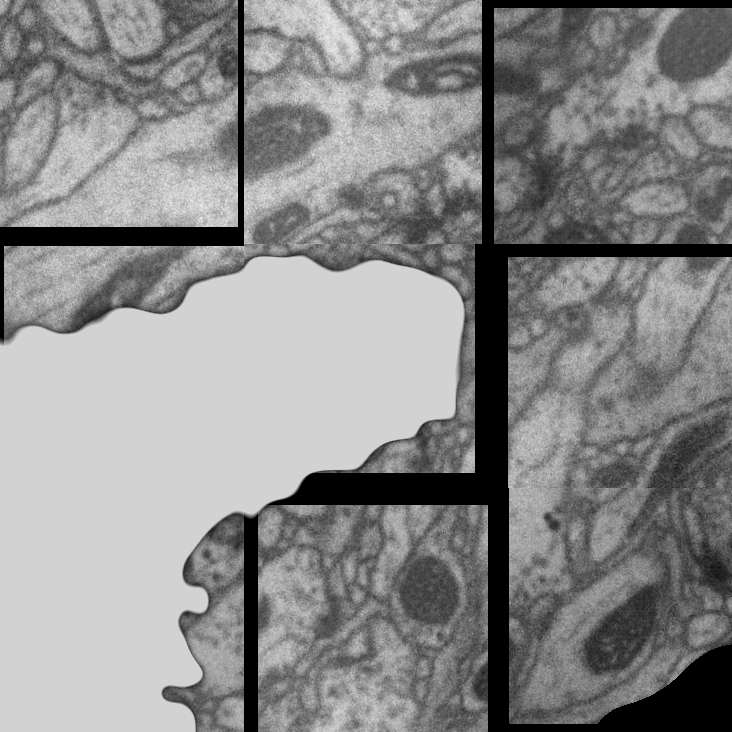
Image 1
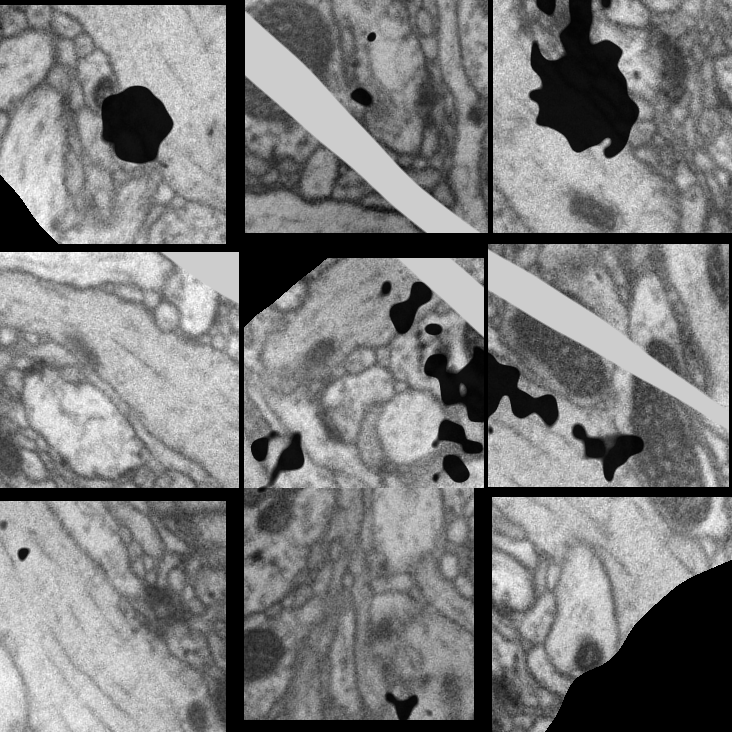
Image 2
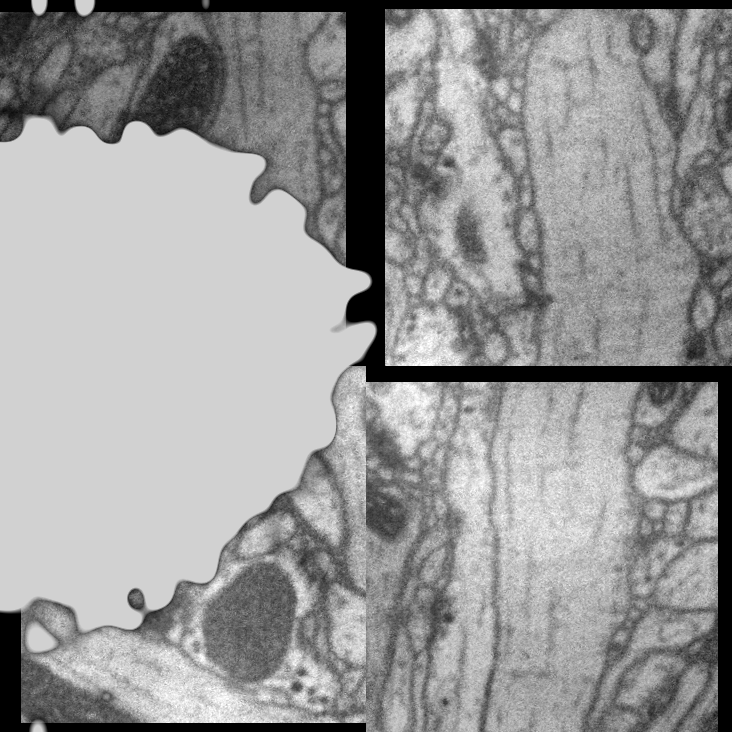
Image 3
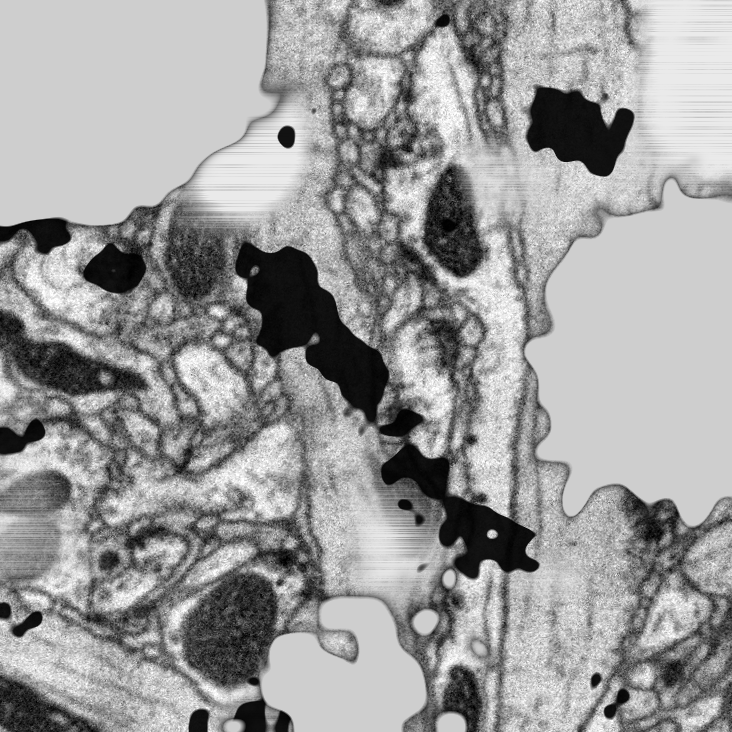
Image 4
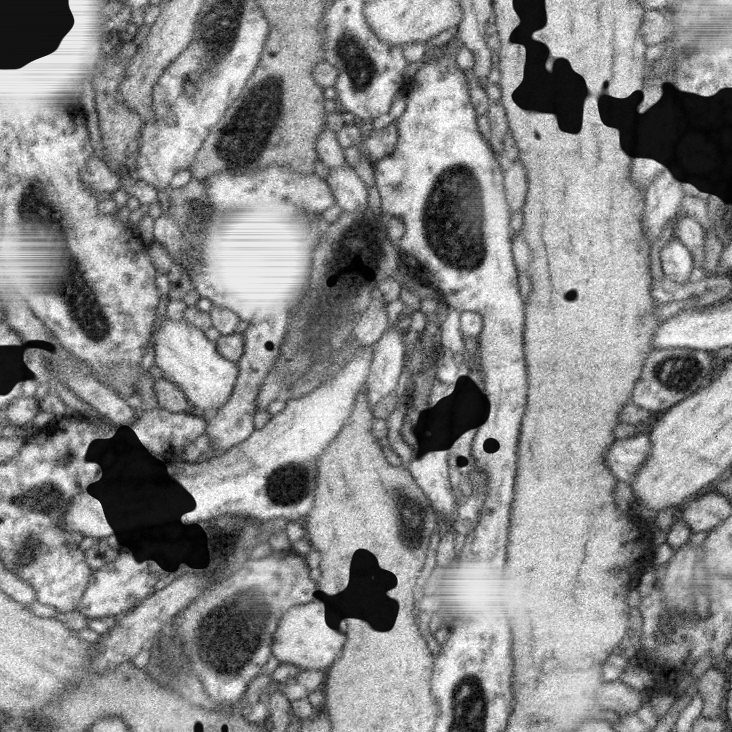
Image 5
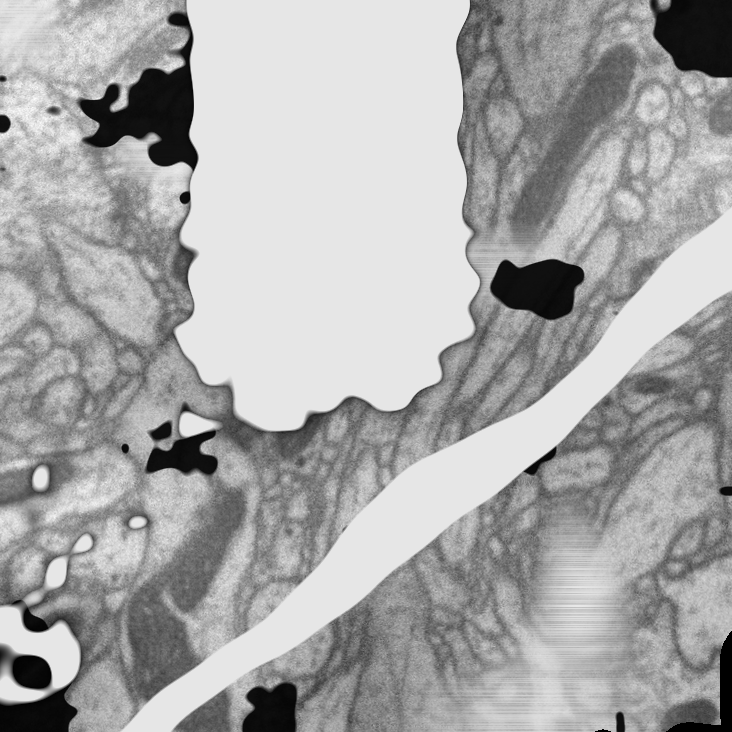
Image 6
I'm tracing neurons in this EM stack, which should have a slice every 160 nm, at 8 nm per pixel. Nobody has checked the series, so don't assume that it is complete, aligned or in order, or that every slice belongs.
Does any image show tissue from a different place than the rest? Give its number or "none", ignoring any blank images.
none

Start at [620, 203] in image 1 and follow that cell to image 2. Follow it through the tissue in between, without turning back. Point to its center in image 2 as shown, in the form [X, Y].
[543, 670]

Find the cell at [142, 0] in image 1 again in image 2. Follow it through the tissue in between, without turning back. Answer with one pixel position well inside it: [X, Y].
[13, 67]

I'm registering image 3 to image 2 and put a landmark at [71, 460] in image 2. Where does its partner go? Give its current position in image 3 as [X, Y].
[467, 342]

